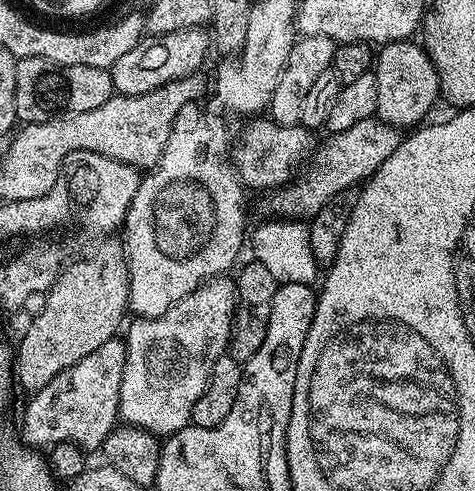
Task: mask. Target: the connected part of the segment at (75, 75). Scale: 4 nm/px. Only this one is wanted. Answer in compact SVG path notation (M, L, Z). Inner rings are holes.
M28 57L16 62L16 120L19 124L39 123L55 119L57 115L75 115L88 113L88 109L100 109L104 101L115 95L112 77L105 67L92 65L56 65L52 61L44 61L40 57Z

